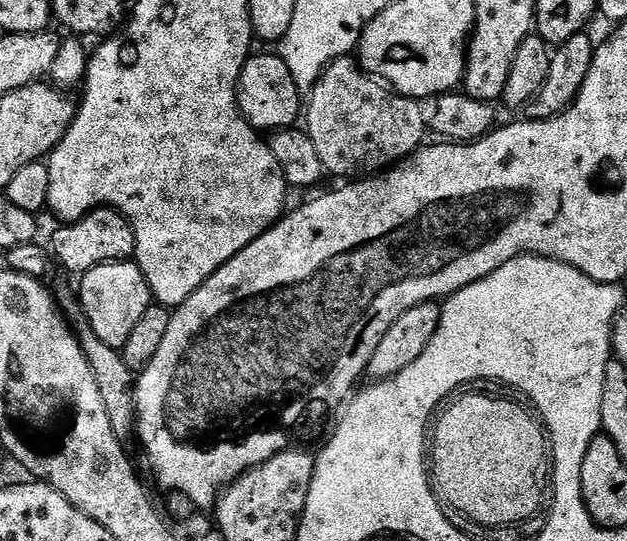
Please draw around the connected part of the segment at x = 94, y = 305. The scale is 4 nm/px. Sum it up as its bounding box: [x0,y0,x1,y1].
[79,261,151,350]

